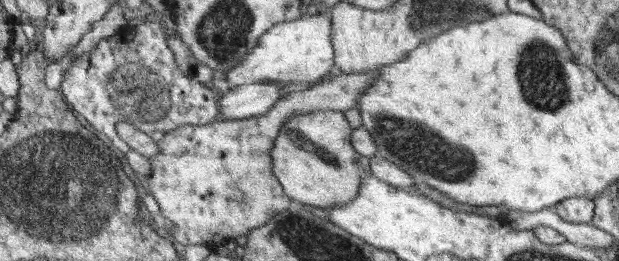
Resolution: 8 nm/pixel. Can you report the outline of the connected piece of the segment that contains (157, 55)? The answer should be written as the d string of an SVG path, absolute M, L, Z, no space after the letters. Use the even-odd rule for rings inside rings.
M147 19L140 25L123 27L119 34L101 39L98 47L88 54L74 58L73 65L67 69L62 80L60 91L65 95L66 103L74 107L74 111L119 154L126 154L130 149L115 128L122 120L131 121L151 136L154 131L168 132L185 125L203 126L216 121L214 117L220 113L214 93L208 89L208 85L190 87L190 78L180 73L174 53L166 41L167 35L161 25Z

